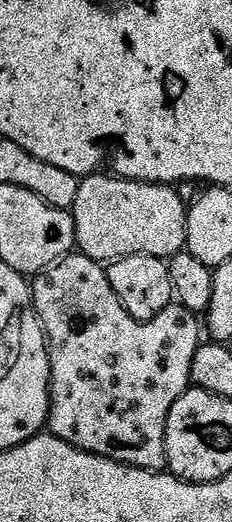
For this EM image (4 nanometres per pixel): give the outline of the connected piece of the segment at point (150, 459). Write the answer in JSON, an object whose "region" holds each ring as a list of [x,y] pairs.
{"region":[[[73,251],[67,257],[61,257],[55,265],[45,269],[43,273],[35,274],[31,286],[32,305],[44,328],[44,338],[48,341],[48,354],[50,355],[52,402],[48,412],[47,432],[53,437],[70,443],[75,449],[81,449],[123,465],[133,465],[135,469],[163,470],[168,459],[164,440],[166,439],[166,423],[170,415],[170,407],[174,407],[174,403],[178,403],[178,399],[189,389],[194,355],[202,343],[202,325],[201,322],[200,325],[196,322],[199,321],[197,314],[192,313],[179,303],[173,303],[166,311],[162,311],[162,315],[158,315],[152,321],[136,321],[124,310],[118,295],[114,295],[114,287],[110,287],[107,268],[101,262],[85,257],[79,251]]]}

